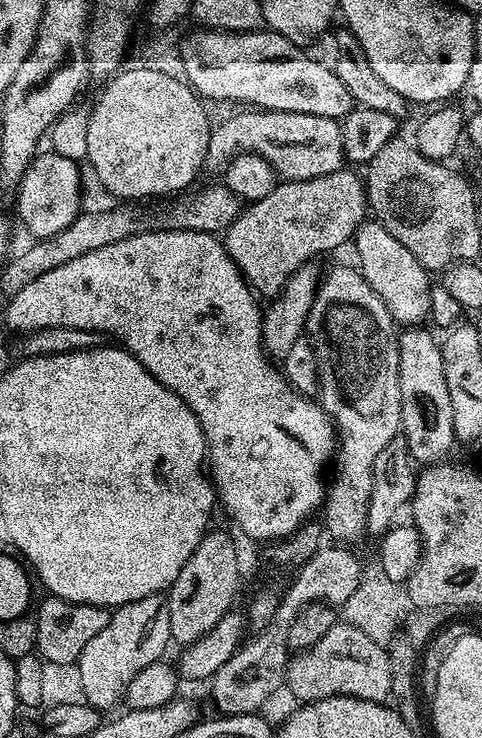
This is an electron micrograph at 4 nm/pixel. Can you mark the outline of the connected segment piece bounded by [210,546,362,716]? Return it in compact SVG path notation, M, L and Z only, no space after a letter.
M322 546L305 564L299 565L292 585L280 596L280 605L264 632L257 632L245 639L240 649L228 659L226 666L215 672L210 681L212 700L220 704L220 712L226 716L246 716L261 711L260 707L275 694L279 688L285 687L284 675L288 669L290 649L288 647L288 627L290 622L308 604L319 600L333 606L343 605L359 586L362 577L360 564L352 557L351 547L328 548Z

